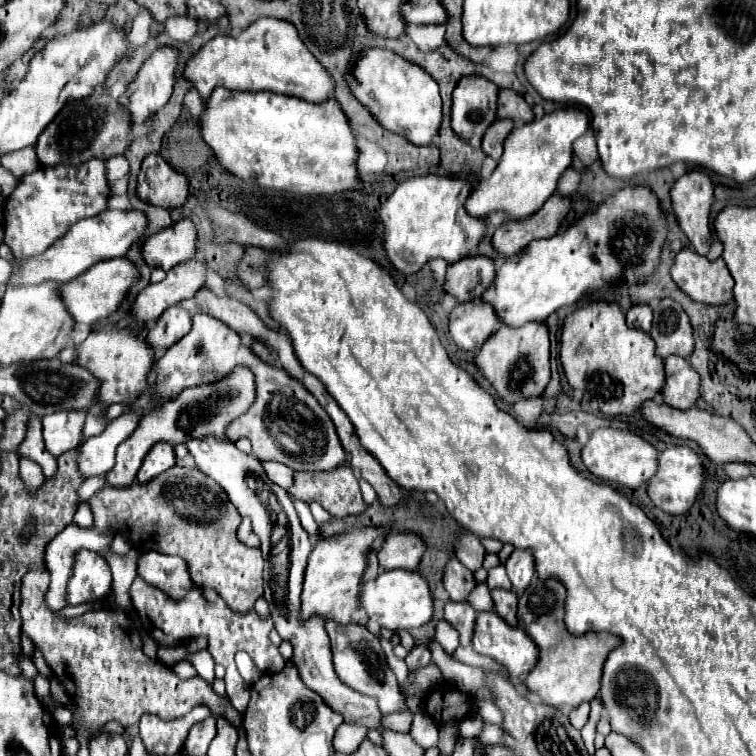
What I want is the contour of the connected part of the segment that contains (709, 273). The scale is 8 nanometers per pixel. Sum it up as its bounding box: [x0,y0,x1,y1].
[671,248,733,306]

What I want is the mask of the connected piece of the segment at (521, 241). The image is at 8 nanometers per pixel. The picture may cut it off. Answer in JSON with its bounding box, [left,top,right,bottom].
[491,194,569,258]

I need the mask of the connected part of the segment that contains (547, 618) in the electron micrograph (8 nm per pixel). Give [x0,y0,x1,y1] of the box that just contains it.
[517,576,617,706]

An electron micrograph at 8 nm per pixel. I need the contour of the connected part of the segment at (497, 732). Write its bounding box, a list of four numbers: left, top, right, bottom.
[481,724,501,744]

